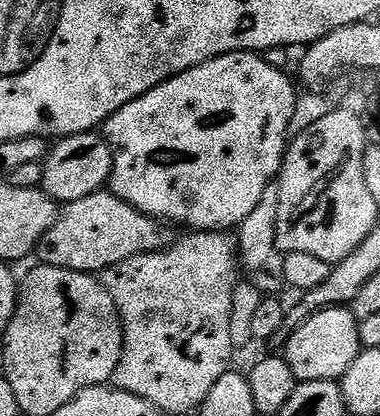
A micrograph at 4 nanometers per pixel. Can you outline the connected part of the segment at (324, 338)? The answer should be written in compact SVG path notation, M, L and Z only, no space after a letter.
M350 307L326 308L313 314L295 333L285 341L285 359L293 370L296 381L318 380L342 381L344 374L353 366L360 354L359 320Z

